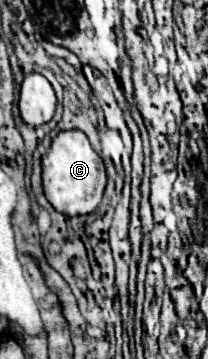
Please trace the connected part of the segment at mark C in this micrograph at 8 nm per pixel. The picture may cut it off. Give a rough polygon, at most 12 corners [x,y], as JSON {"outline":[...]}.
{"outline":[[80,130],[60,132],[42,158],[48,202],[92,214],[106,188],[102,158]]}

